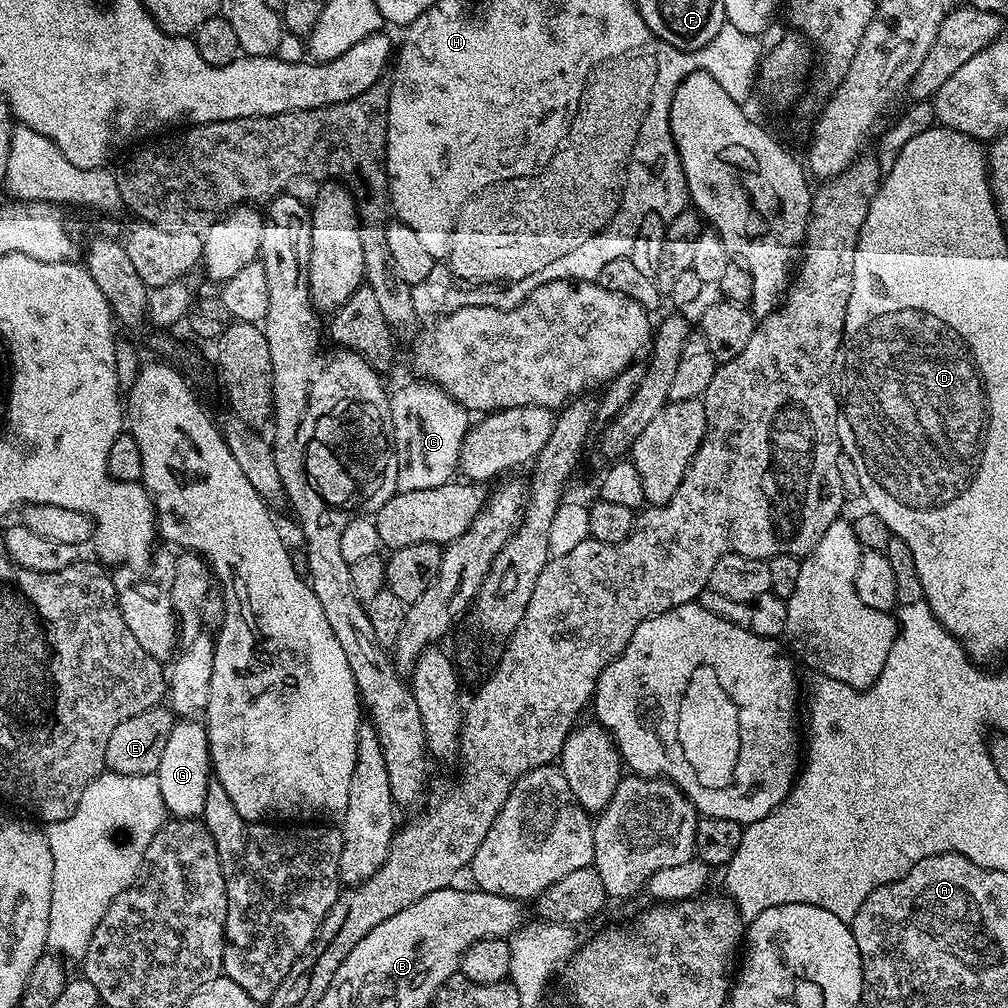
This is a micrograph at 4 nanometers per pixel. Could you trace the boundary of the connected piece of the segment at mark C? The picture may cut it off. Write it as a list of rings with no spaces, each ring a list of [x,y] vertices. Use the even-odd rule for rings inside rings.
[[[413,380],[391,393],[391,422],[398,458],[397,489],[433,489],[449,483],[459,467],[461,442],[470,427],[470,414],[431,381]]]

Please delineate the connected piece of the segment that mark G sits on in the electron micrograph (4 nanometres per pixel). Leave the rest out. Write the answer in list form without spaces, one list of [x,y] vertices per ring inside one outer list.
[[[196,718],[177,719],[170,730],[166,750],[162,750],[162,762],[158,762],[158,770],[154,774],[158,790],[162,790],[165,813],[178,820],[203,817],[211,772],[212,755],[208,752],[207,727]]]

